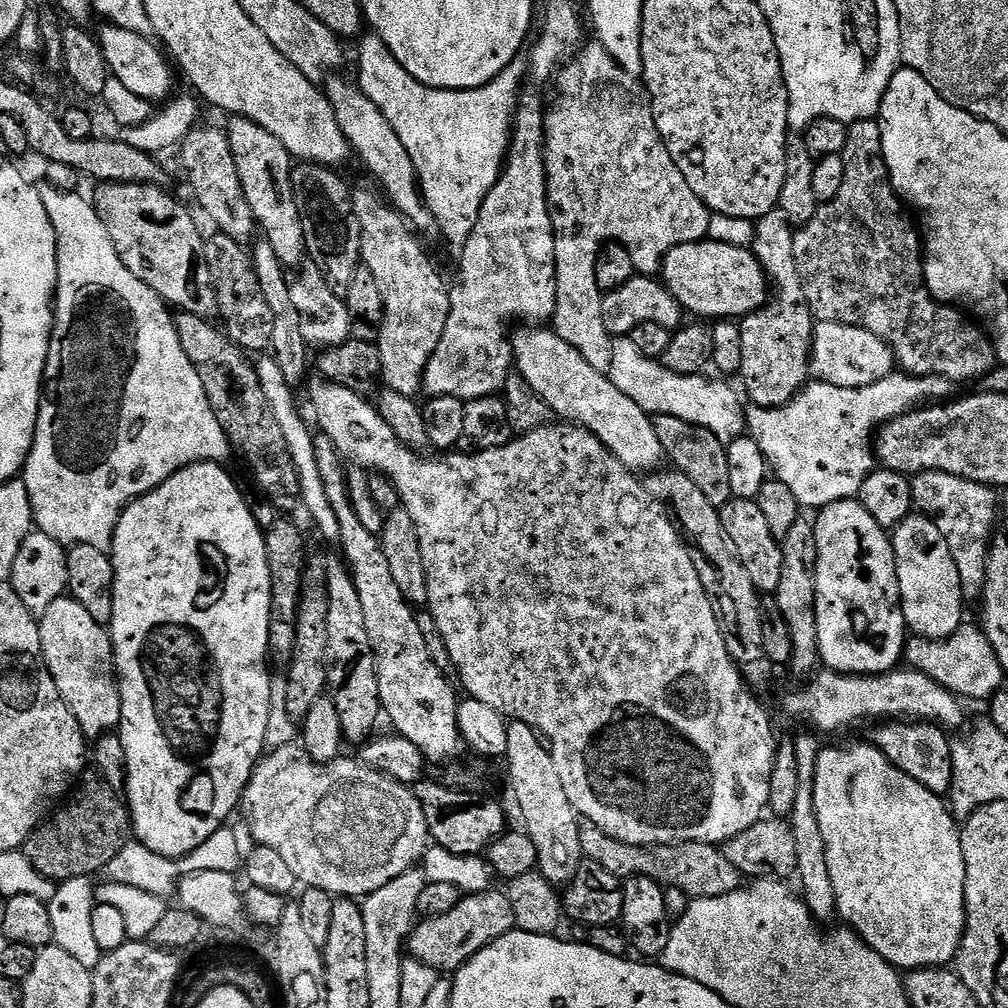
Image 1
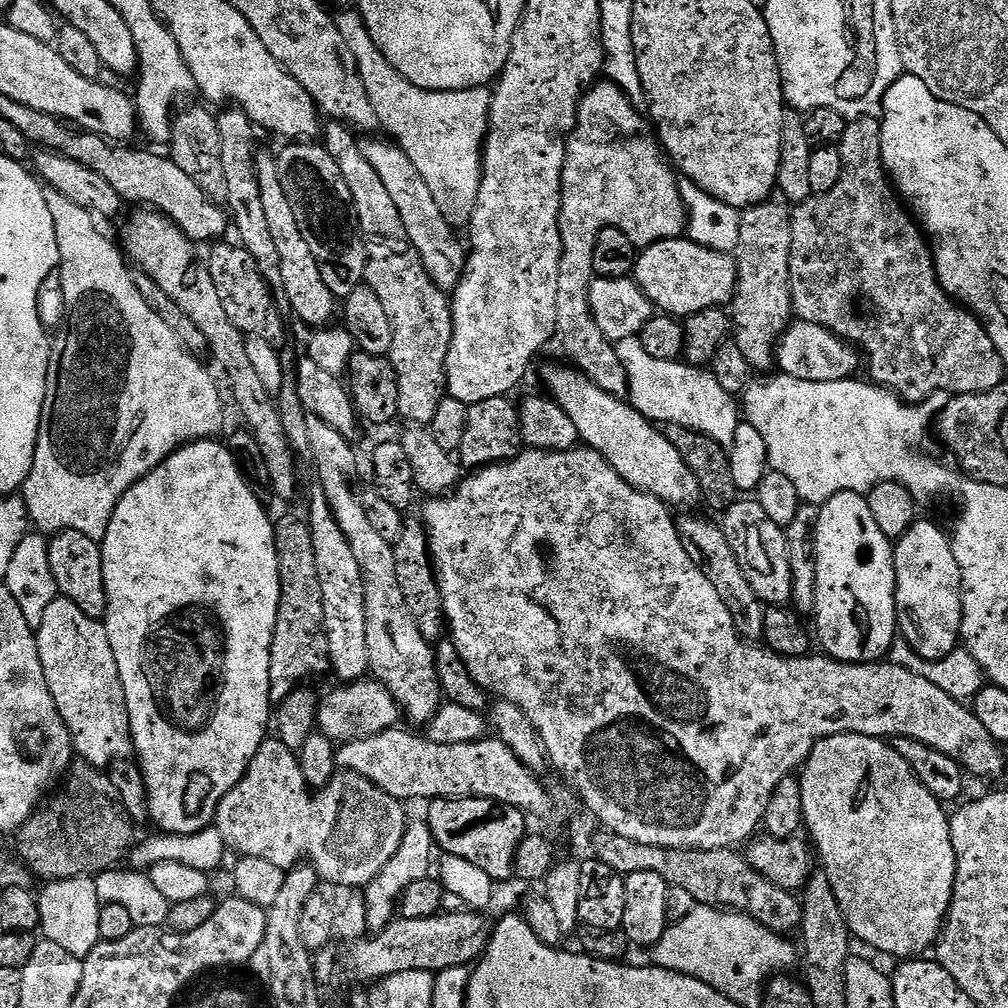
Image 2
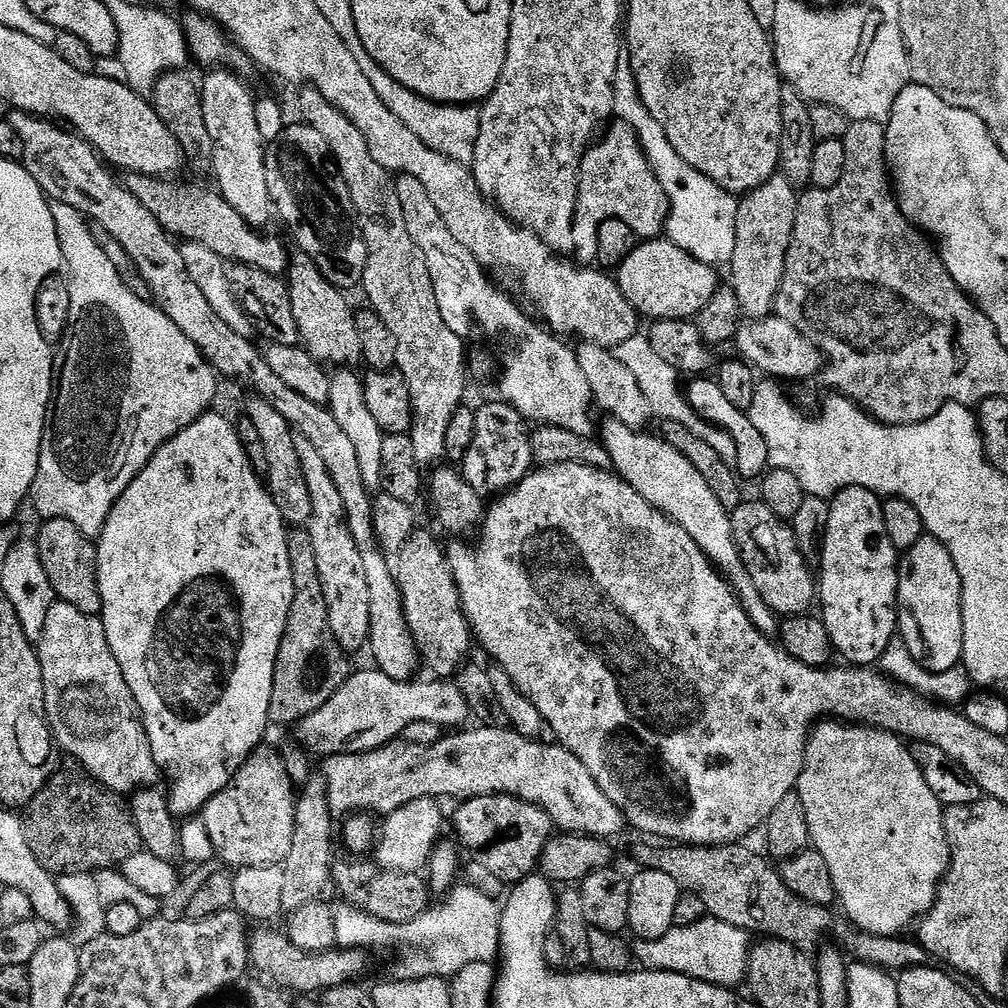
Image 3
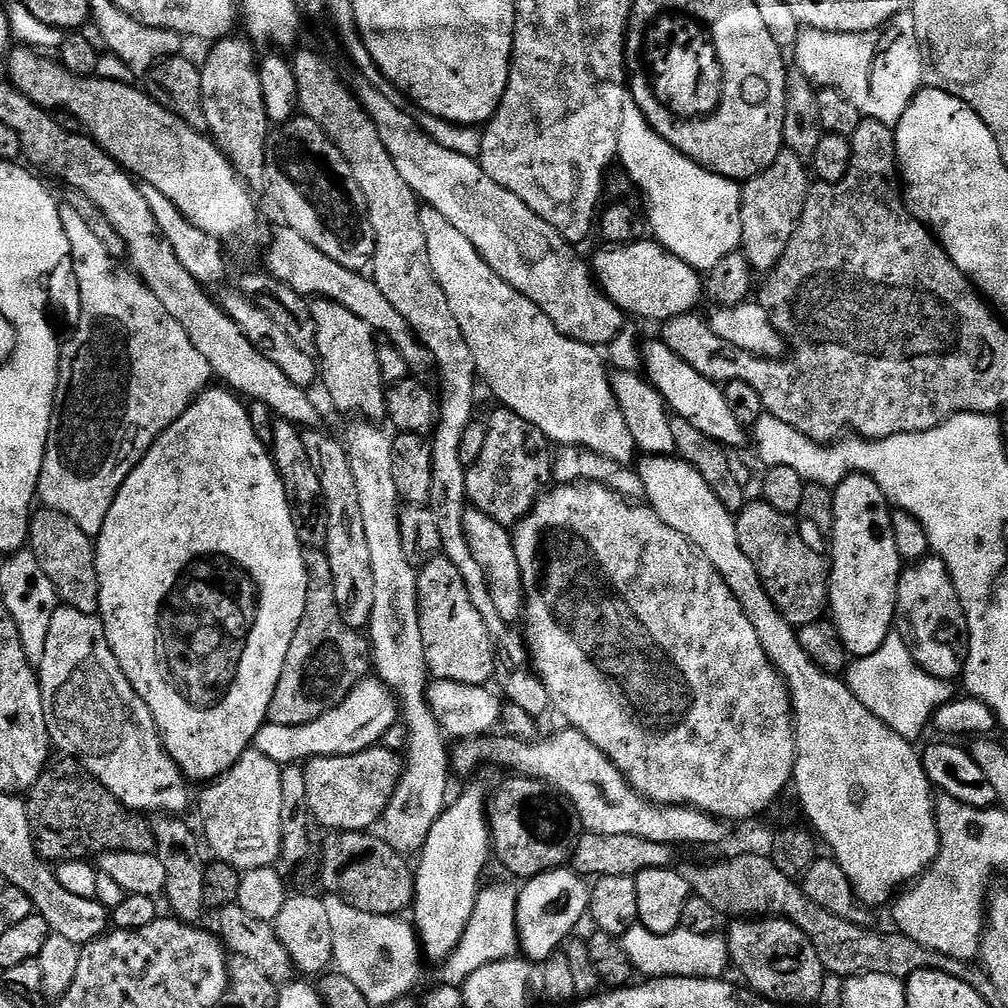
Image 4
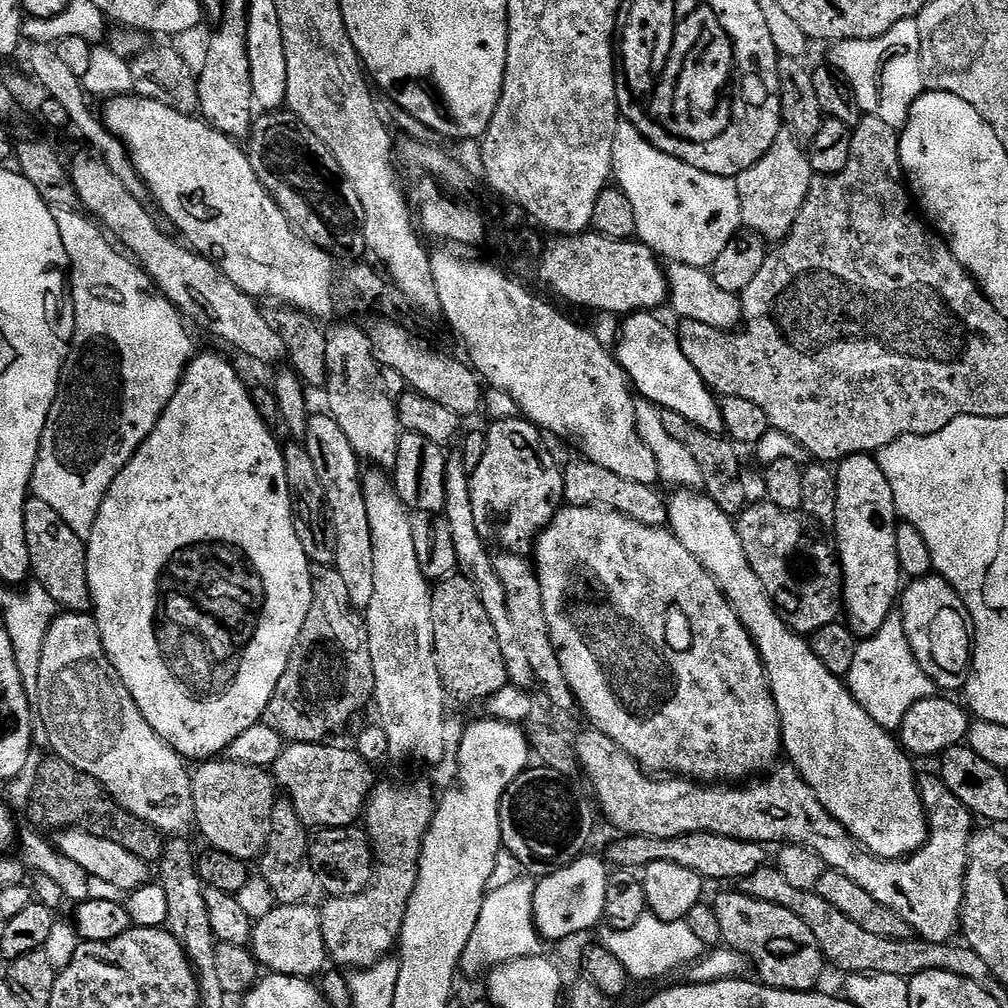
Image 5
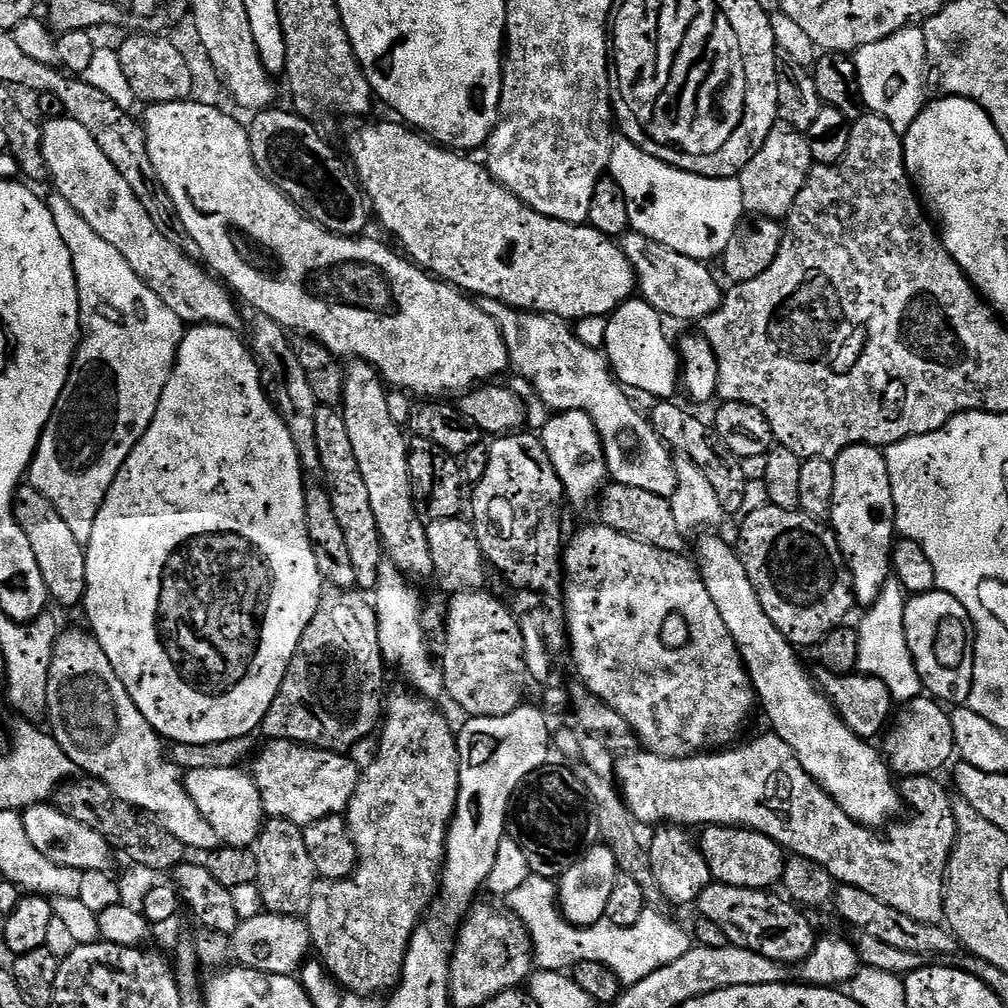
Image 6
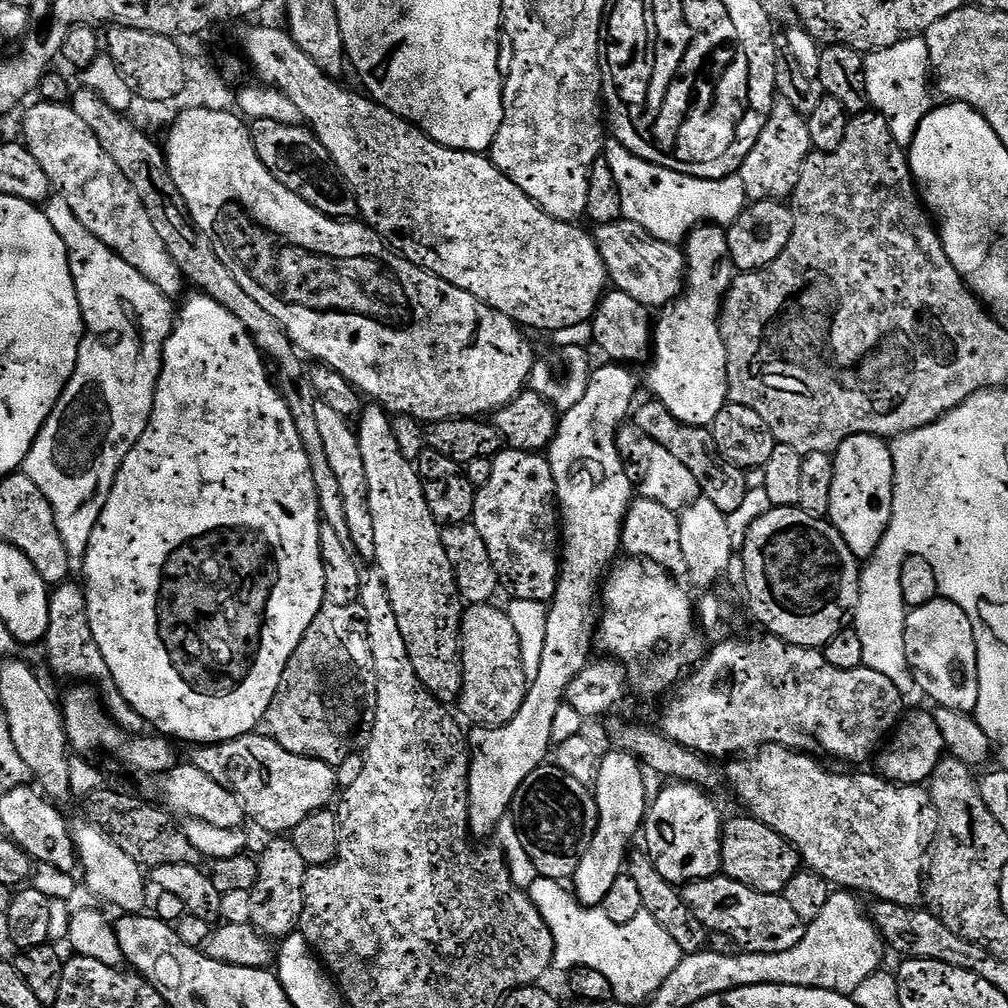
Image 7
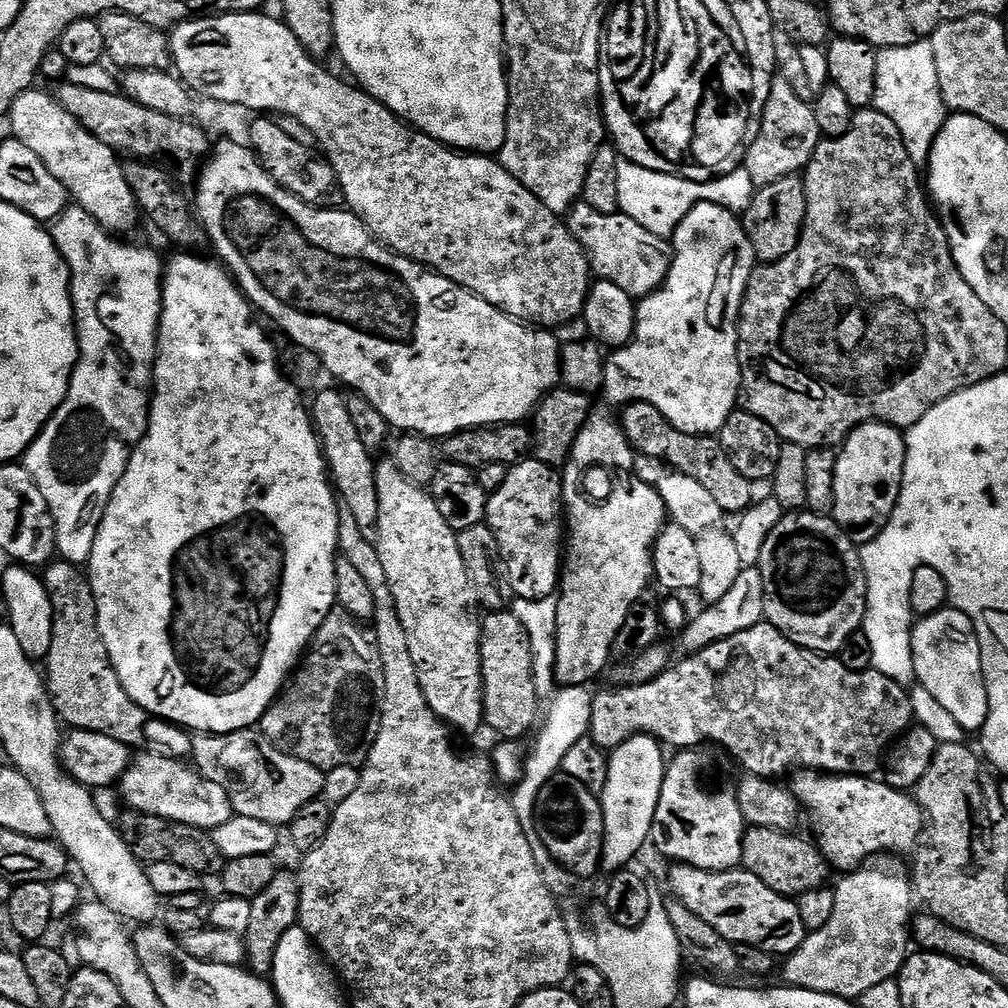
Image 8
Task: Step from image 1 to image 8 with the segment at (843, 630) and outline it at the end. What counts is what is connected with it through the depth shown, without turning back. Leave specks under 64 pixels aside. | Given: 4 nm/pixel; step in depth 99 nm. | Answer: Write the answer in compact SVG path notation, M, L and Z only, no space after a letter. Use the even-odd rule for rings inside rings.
M875 422L864 424L853 430L844 441L836 457L836 477L834 478L834 519L841 528L845 529L852 541L863 546L875 538L877 532L886 526L890 514L900 497L902 490L902 474L906 462L905 433L889 424Z

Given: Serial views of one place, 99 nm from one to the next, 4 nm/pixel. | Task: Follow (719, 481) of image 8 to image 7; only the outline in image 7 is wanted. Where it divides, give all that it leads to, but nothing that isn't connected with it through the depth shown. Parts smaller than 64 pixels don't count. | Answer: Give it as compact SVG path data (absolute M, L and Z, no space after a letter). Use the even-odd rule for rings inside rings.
M648 398L644 405L637 407L634 412L635 427L641 428L658 446L670 450L690 474L694 474L696 481L700 483L700 491L703 499L714 502L718 510L729 514L741 506L746 499L748 492L746 478L744 477L745 469L739 468L736 464L729 464L724 455L718 450L718 442L714 442L711 431L708 428L695 428L690 422L679 420L671 412L669 405L663 400Z

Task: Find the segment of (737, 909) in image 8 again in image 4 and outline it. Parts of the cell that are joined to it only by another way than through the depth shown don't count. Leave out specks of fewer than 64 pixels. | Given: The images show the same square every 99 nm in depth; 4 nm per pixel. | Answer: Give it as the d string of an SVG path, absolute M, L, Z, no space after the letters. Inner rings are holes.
M736 918L726 931L728 958L733 969L744 975L743 983L758 996L784 1004L812 1004L824 992L826 973L818 950L794 926L783 918Z

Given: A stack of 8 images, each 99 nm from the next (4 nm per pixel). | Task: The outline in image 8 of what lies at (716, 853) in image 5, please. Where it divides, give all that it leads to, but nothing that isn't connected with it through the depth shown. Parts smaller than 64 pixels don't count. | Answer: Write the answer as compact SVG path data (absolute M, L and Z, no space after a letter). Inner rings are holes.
M749 827L744 834L742 846L742 868L745 872L752 872L770 890L789 898L799 898L808 891L814 891L825 883L830 865L824 859L823 852L811 839L803 840L792 832L779 832L769 828Z

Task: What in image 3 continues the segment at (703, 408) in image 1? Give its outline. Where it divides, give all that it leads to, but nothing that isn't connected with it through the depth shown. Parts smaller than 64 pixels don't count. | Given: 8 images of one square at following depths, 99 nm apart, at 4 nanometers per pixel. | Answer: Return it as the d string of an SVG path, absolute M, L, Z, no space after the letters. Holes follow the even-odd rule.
M637 334L626 338L626 342L619 344L614 351L618 362L622 362L622 366L626 366L626 370L630 370L630 374L634 374L639 389L642 390L642 394L646 394L646 402L652 408L653 417L659 418L661 421L673 420L686 426L686 430L690 430L694 434L698 434L698 438L710 442L710 447L718 453L718 458L722 458L722 462L735 465L738 458L738 446L734 442L734 438L730 438L730 434L722 431L717 424L710 424L702 419L689 406L687 395L682 391L682 384L680 388L681 373L654 351L654 346L650 346L647 335Z

